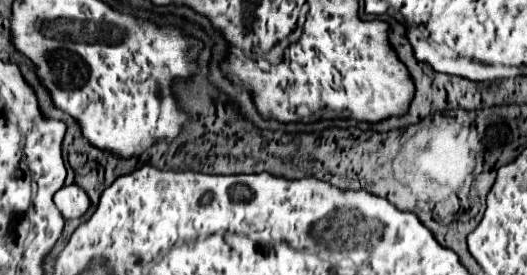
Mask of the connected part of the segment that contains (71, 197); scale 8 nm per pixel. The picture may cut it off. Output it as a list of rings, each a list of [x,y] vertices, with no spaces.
[[[69,185],[69,187],[61,187],[55,197],[53,197],[57,209],[61,211],[61,215],[65,219],[79,219],[87,213],[91,201],[87,197],[87,193],[79,187],[79,185]]]

